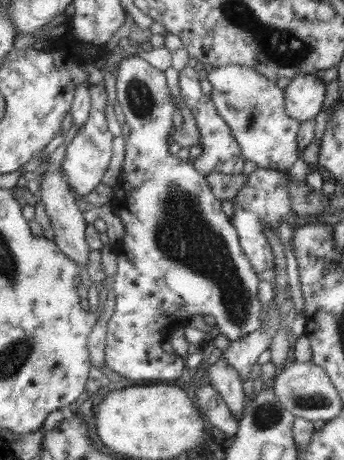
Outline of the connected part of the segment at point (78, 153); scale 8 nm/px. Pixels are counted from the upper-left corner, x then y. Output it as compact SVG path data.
M90 85L88 87L91 101L91 110L89 119L81 128L81 131L75 134L71 143L67 145L66 155L61 167L66 172L66 181L73 187L76 196L88 195L98 184L101 184L101 178L107 172L107 166L113 156L111 145L113 144L113 134L108 130L106 122L105 108L107 108L107 91L101 85Z

